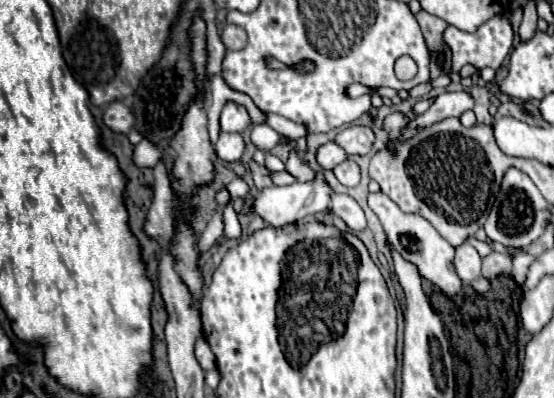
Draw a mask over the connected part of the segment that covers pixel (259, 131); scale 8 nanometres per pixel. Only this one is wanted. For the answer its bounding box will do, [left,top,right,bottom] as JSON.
[252,123,286,151]

